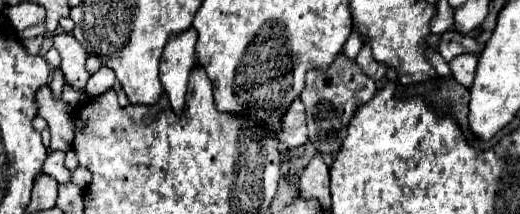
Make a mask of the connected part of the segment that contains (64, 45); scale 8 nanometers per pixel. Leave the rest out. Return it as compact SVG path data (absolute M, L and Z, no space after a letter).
M68 32L54 34L52 36L52 42L54 42L54 48L62 56L60 70L64 72L66 82L72 84L74 88L78 88L80 90L80 102L86 102L88 100L88 94L84 92L84 86L86 86L86 80L90 78L90 74L86 72L84 62L88 58L88 54L80 46L80 42L72 34L68 34Z

